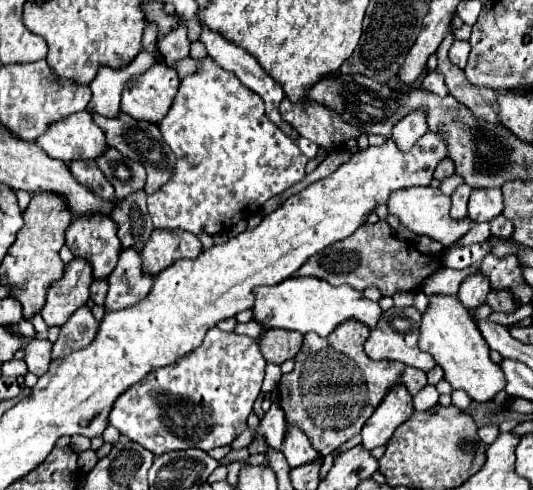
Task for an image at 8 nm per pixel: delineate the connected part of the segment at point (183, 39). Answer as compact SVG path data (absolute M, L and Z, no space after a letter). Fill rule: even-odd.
M179 27L179 31L173 31L165 35L165 39L159 41L159 51L165 57L165 65L175 67L179 59L189 57L189 39L187 39L187 27Z

